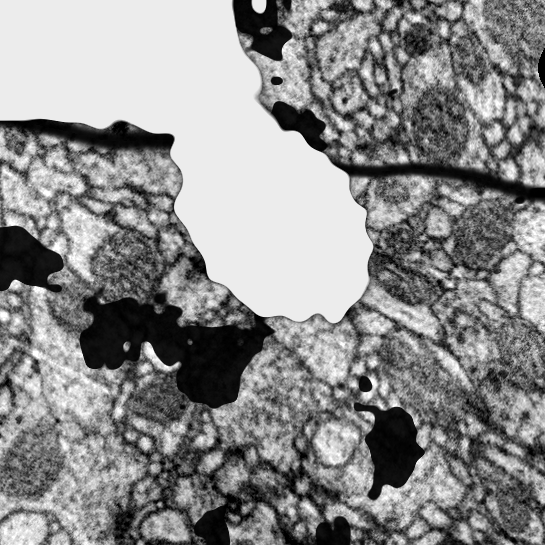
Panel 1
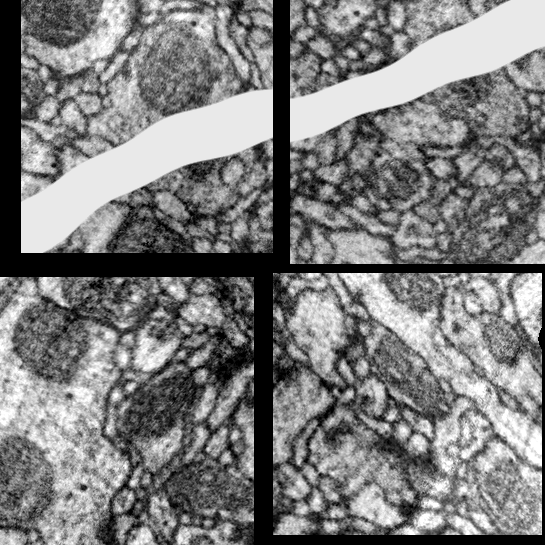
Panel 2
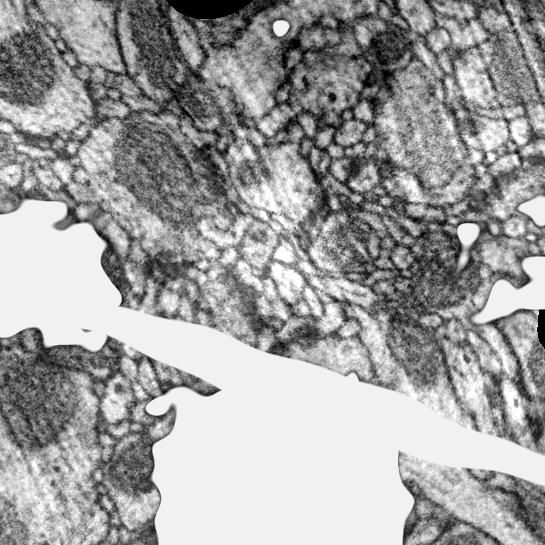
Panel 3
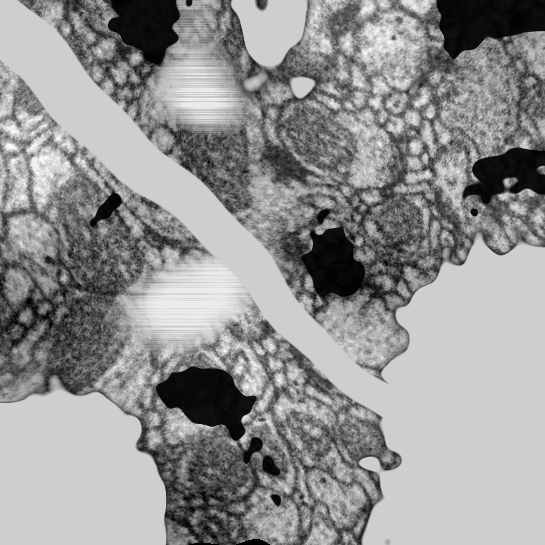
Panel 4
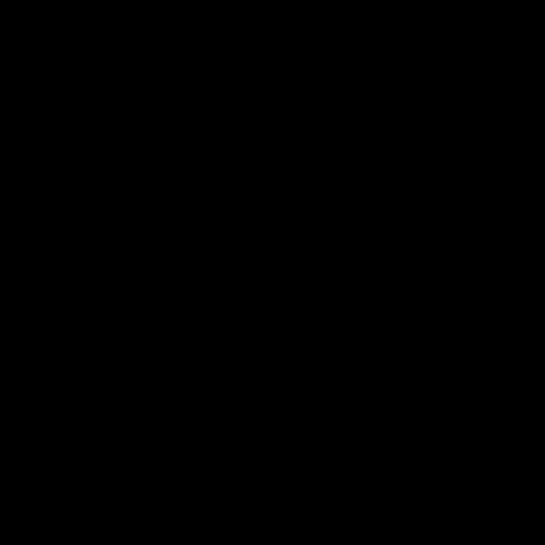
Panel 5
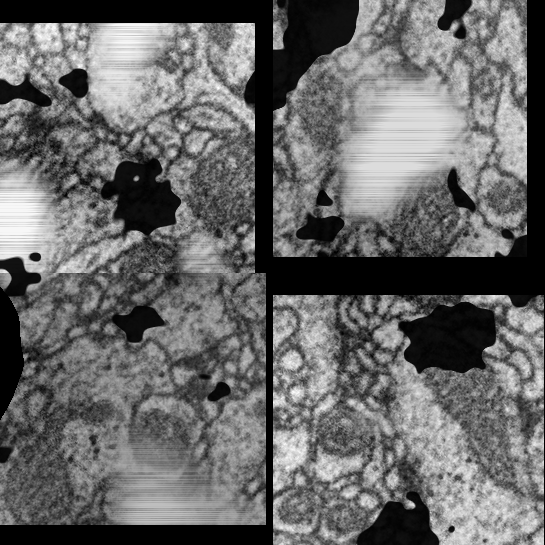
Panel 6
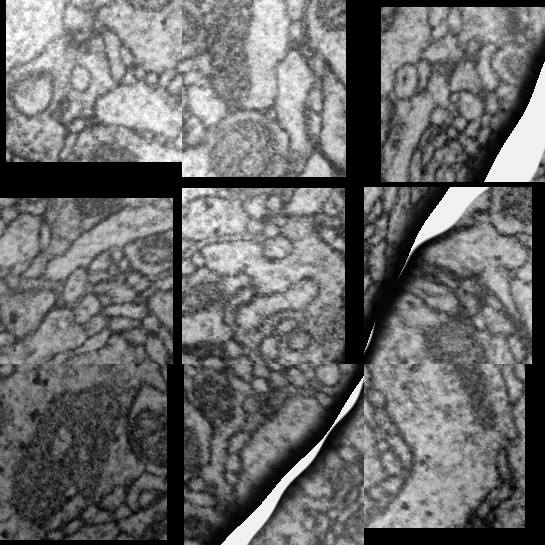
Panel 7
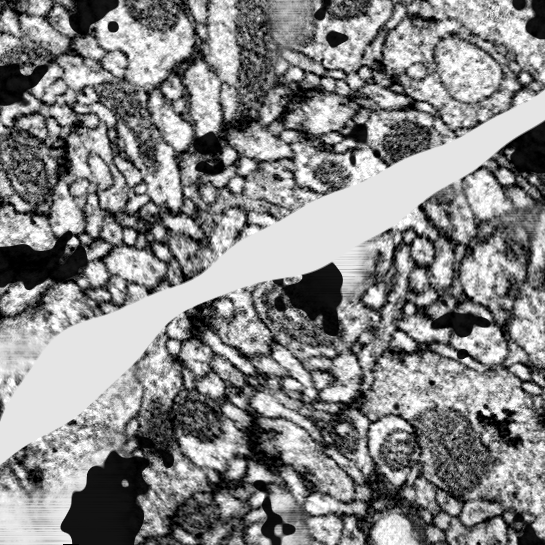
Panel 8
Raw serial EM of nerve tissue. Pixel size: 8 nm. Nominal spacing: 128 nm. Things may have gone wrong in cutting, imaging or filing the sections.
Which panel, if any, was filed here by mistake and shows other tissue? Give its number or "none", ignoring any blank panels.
none

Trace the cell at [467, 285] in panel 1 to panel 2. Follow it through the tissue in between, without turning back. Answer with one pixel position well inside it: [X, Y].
[487, 293]

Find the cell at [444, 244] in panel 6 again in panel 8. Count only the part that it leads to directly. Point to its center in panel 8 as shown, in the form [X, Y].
[25, 173]

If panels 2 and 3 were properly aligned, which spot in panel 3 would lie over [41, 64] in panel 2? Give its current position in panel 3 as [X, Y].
[9, 131]

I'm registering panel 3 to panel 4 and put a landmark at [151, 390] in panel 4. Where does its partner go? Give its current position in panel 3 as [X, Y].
[106, 470]

